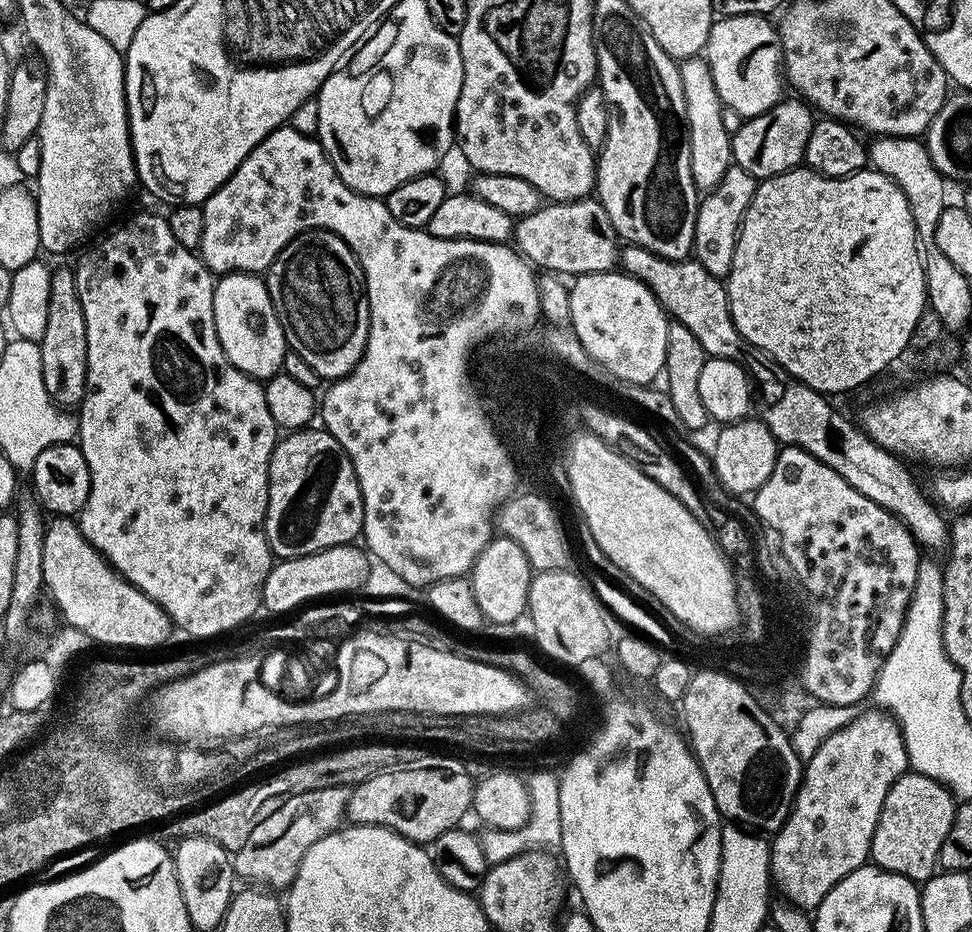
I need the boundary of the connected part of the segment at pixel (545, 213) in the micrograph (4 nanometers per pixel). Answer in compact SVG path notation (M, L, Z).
M595 197L555 201L519 217L514 226L518 250L531 265L553 274L610 272L618 264L618 237L602 203Z

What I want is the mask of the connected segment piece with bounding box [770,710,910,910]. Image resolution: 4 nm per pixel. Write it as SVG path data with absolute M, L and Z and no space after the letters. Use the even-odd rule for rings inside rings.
M883 710L871 711L855 715L844 728L830 734L830 738L826 738L826 742L822 742L822 746L818 746L818 750L806 761L792 813L771 841L771 883L780 887L779 895L788 899L794 907L815 910L822 898L830 894L832 887L846 878L846 874L869 863L872 835L878 826L886 794L897 778L909 771L904 734L896 723L896 717Z

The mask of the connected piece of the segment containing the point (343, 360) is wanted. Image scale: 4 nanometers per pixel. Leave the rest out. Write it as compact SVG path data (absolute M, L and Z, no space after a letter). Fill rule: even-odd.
M312 230L307 234L297 234L293 236L292 241L283 248L281 252L277 252L276 260L272 263L271 271L273 273L280 272L280 277L276 281L271 281L270 288L274 293L275 299L279 301L281 305L285 304L285 308L282 308L282 323L284 330L288 338L289 345L295 346L297 344L296 352L317 372L318 375L324 379L324 382L335 382L342 379L343 376L349 376L354 369L358 366L358 362L364 356L364 347L368 341L368 293L360 290L358 291L358 280L352 277L352 271L357 271L358 265L356 262L356 255L348 248L348 243L345 240L336 235L335 232L326 232L323 230Z

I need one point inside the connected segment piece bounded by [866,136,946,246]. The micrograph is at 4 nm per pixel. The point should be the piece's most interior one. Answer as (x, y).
(905, 161)

